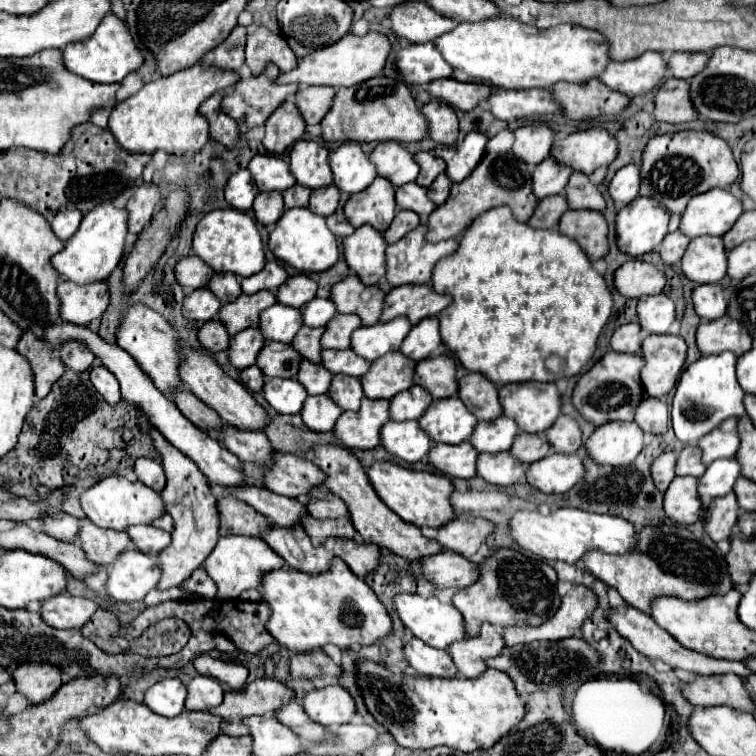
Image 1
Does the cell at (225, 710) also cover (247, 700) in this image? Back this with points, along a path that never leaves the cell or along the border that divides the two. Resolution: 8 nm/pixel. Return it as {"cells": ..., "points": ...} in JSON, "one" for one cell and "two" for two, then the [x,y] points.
{"cells":"one","points":[[236,709]]}

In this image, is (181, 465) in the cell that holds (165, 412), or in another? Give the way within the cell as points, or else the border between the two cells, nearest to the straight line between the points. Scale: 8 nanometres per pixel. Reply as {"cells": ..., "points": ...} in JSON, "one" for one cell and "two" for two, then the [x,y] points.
{"cells":"two","points":[[135,408],[140,408],[149,417],[152,425],[176,449],[179,449],[186,457],[189,457],[196,463],[198,469],[207,477],[210,484]]}

